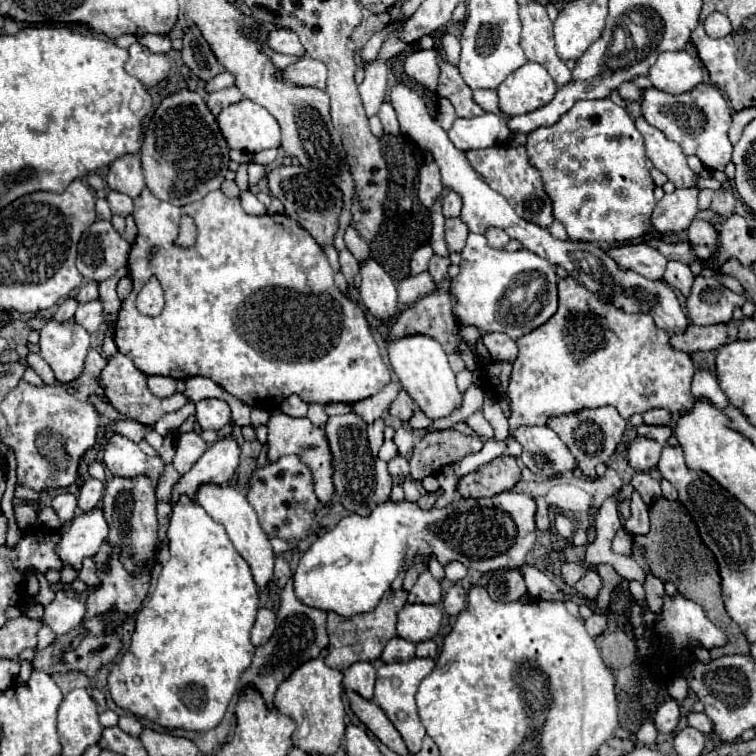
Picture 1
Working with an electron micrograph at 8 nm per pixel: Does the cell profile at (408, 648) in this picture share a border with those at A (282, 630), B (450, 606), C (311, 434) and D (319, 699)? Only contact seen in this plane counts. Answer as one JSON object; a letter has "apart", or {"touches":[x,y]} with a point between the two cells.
{"A":"apart","B":"apart","C":"apart","D":"apart"}

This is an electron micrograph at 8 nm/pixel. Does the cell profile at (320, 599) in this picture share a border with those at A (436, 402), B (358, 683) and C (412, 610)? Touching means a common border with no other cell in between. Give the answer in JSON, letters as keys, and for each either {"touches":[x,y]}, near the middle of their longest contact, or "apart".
{"A":"apart","B":"apart","C":"apart"}

